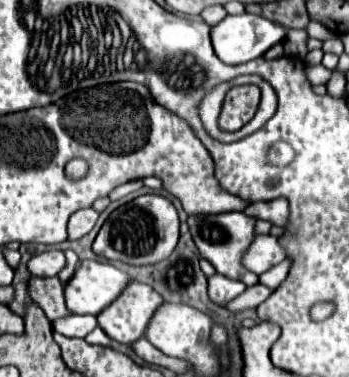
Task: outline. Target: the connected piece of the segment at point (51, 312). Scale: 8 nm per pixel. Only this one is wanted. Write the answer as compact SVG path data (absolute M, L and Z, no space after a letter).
M31 276L27 280L27 292L31 300L43 308L43 312L51 322L69 316L69 310L63 298L63 284L59 282L57 276L49 276L49 278Z

